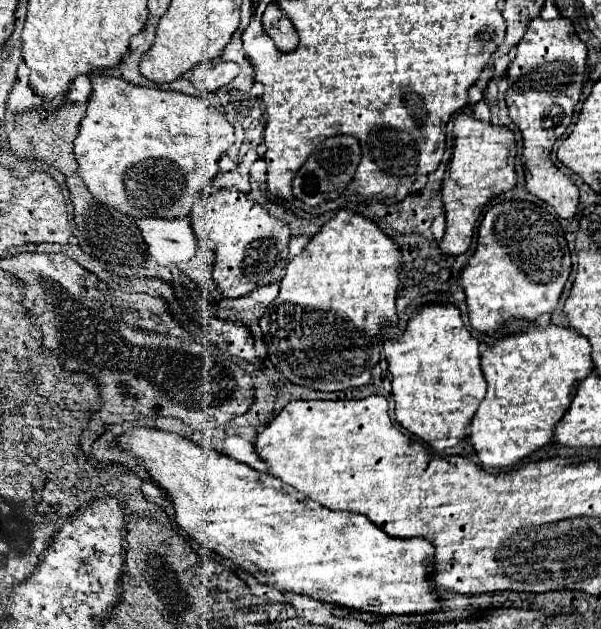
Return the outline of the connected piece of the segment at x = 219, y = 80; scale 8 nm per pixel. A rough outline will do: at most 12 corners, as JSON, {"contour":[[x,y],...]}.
{"contour":[[211,60],[191,70],[195,88],[215,92],[239,74],[235,62]]}

